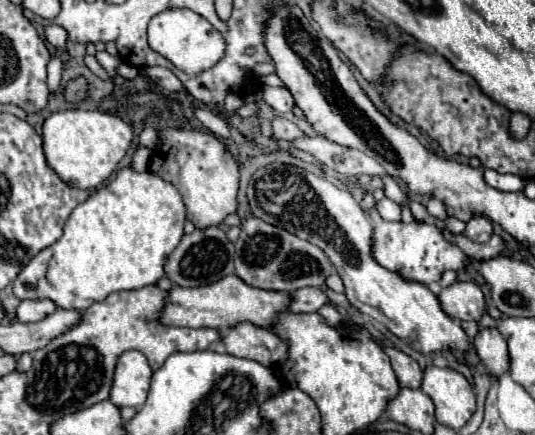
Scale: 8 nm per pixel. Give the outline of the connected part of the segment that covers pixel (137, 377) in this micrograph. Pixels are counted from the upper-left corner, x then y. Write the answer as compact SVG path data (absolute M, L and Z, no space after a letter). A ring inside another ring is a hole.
M136 350L124 352L118 358L108 400L118 408L142 406L148 396L150 376L152 376L152 370L142 352L136 352Z

